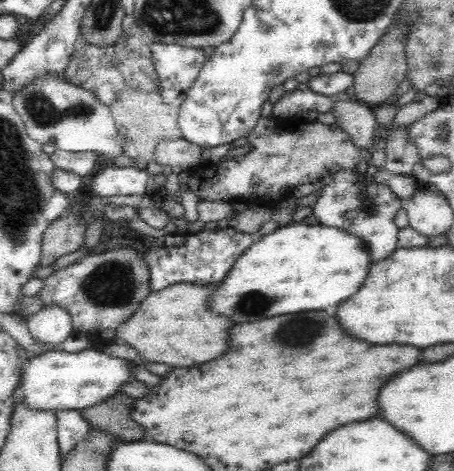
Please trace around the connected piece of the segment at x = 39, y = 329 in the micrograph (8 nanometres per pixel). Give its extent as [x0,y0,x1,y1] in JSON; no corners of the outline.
[25,306,72,348]

